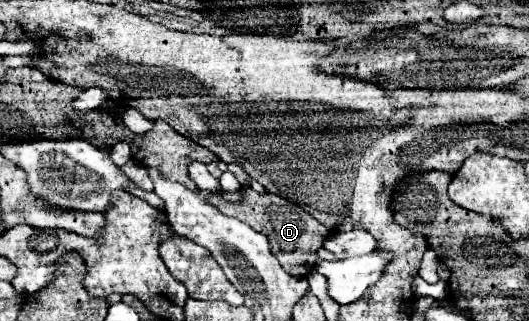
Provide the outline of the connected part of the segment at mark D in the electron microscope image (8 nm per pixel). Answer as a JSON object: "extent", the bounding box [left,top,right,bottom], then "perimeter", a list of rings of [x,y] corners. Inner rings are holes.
{"extent":[209,188,329,276],"perimeter":[[[243,188],[233,194],[215,192],[215,194],[209,194],[209,204],[217,206],[217,210],[225,212],[227,216],[233,216],[249,224],[253,230],[265,234],[269,238],[271,254],[279,258],[283,270],[291,276],[307,276],[315,268],[315,260],[317,260],[315,252],[323,246],[325,238],[329,236],[327,228],[319,224],[313,216],[309,216],[303,208],[269,192],[257,194],[253,188]]]}

